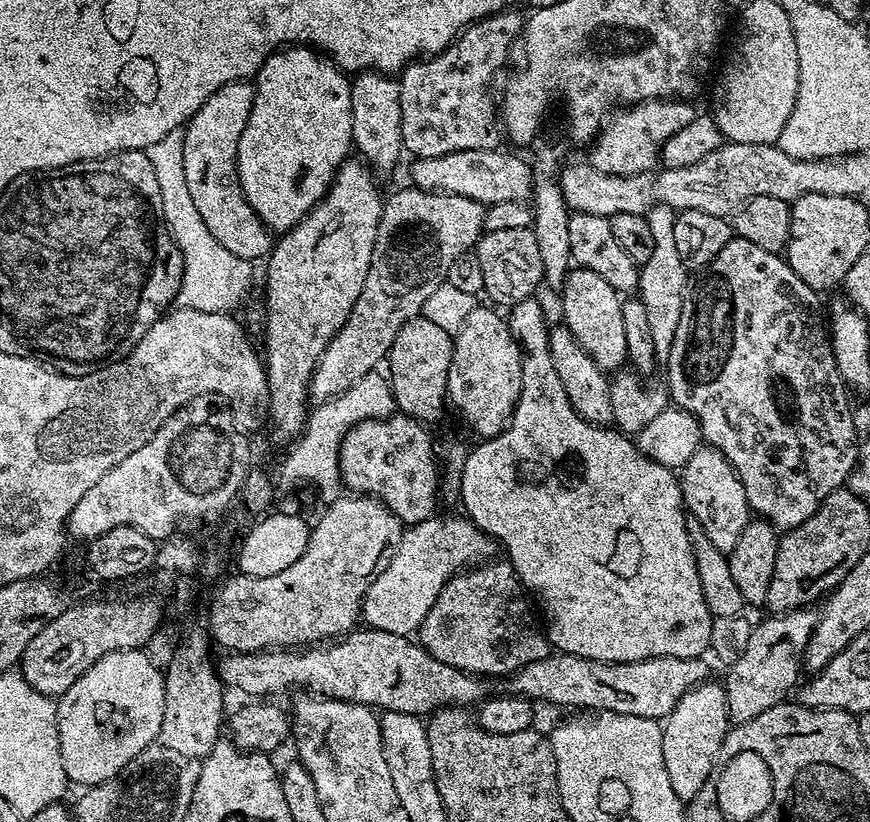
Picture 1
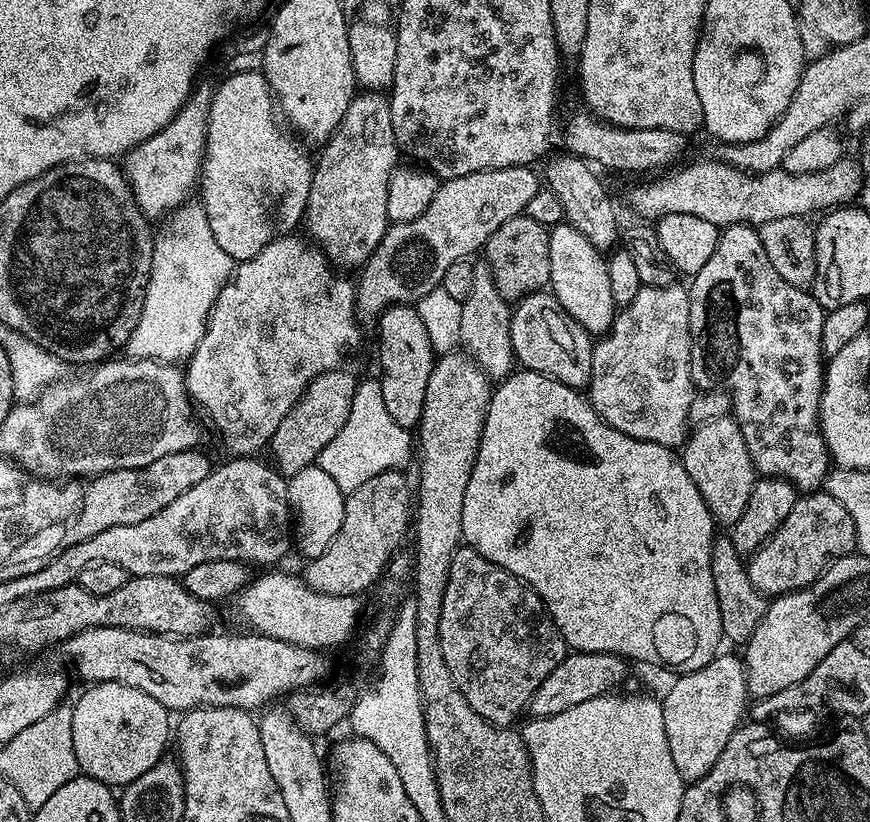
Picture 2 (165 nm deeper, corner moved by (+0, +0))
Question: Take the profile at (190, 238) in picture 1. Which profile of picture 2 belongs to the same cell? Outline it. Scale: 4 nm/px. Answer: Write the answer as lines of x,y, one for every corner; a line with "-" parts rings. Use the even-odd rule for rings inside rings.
196,205
194,214
182,213
172,212
157,221
143,308
126,345
127,355
133,359
177,363
191,356
205,336
208,316
222,286
235,269
235,261
214,238
203,205

